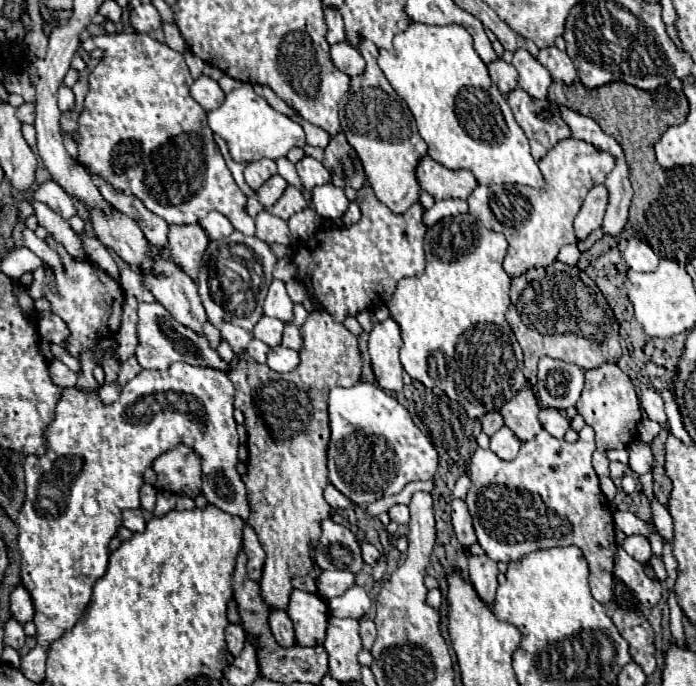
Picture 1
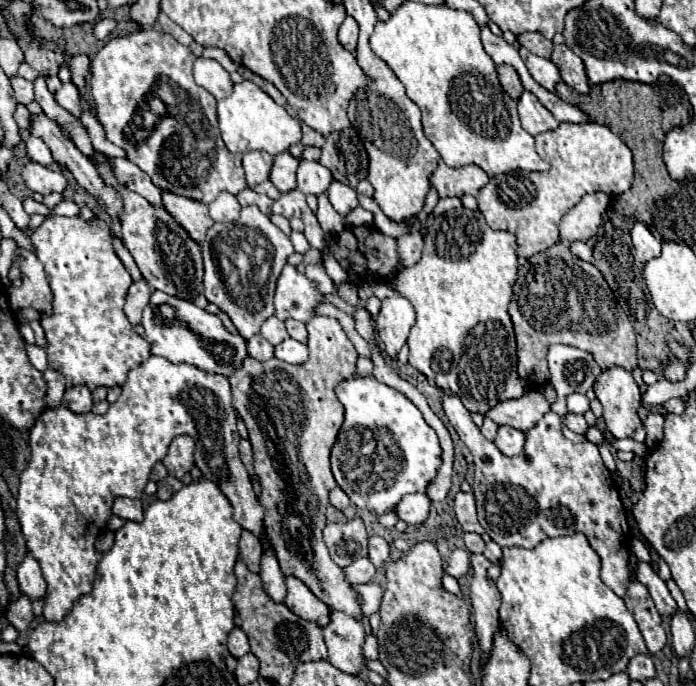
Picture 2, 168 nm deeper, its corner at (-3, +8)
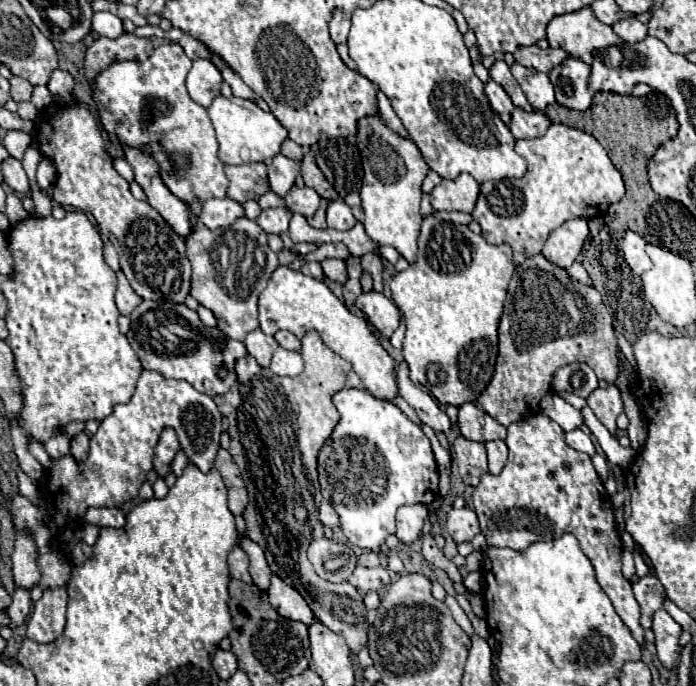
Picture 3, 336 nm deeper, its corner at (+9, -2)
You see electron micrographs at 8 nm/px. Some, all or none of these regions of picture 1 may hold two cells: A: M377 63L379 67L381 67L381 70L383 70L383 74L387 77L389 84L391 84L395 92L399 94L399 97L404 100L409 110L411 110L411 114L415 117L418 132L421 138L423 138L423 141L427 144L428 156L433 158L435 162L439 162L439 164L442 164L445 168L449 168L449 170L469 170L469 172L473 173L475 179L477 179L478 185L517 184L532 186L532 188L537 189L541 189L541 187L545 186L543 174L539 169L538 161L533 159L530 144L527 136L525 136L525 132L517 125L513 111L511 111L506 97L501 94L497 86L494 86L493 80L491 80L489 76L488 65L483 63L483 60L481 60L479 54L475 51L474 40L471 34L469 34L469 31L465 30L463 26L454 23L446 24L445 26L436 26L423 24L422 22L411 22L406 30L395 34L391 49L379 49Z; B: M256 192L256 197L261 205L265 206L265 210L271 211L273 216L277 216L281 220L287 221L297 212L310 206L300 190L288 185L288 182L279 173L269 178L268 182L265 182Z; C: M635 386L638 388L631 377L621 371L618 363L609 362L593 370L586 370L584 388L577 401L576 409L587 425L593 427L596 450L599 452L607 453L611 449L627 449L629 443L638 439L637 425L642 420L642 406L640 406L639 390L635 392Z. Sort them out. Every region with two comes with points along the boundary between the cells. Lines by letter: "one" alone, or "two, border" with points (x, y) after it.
A: one
B: two, border (287, 184), (279, 197), (270, 210)
C: one

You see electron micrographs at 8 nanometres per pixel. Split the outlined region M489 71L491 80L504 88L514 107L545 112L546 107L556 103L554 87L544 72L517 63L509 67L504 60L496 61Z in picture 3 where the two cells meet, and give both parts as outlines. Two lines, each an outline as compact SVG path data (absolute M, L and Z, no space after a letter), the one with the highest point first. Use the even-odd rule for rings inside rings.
M504 60L496 61L489 71L491 80L496 81L502 88L504 88L508 93L508 96L512 99L514 107L523 108L523 110L527 110L527 112L533 111L521 86L518 85L510 67L506 65Z
M512 63L510 70L533 111L545 112L546 107L556 103L554 87L546 73L517 63Z

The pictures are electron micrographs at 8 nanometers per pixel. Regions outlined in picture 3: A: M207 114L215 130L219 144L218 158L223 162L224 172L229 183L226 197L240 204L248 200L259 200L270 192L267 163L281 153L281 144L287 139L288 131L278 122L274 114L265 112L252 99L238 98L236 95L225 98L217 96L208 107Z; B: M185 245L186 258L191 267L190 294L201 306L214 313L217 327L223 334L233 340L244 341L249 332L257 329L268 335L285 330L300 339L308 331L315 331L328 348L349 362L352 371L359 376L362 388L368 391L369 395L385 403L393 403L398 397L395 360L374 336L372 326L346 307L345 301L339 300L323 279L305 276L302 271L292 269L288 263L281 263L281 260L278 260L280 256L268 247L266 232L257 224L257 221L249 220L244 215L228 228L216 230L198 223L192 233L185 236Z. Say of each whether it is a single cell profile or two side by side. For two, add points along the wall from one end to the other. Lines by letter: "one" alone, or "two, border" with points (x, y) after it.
A: two, border (266, 163), (250, 162), (225, 165)
B: two, border (281, 263), (269, 276), (257, 296), (257, 322), (259, 328)

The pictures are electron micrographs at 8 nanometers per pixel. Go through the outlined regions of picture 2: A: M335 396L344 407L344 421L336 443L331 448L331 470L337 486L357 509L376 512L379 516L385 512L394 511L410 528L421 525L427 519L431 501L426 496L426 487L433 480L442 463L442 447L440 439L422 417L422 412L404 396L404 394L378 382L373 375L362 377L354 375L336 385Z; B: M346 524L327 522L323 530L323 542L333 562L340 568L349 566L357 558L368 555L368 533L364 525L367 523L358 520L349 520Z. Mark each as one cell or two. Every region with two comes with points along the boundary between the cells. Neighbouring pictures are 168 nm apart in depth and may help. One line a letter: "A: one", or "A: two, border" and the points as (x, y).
A: two, border (424, 493), (407, 493), (397, 503), (395, 509)
B: one

